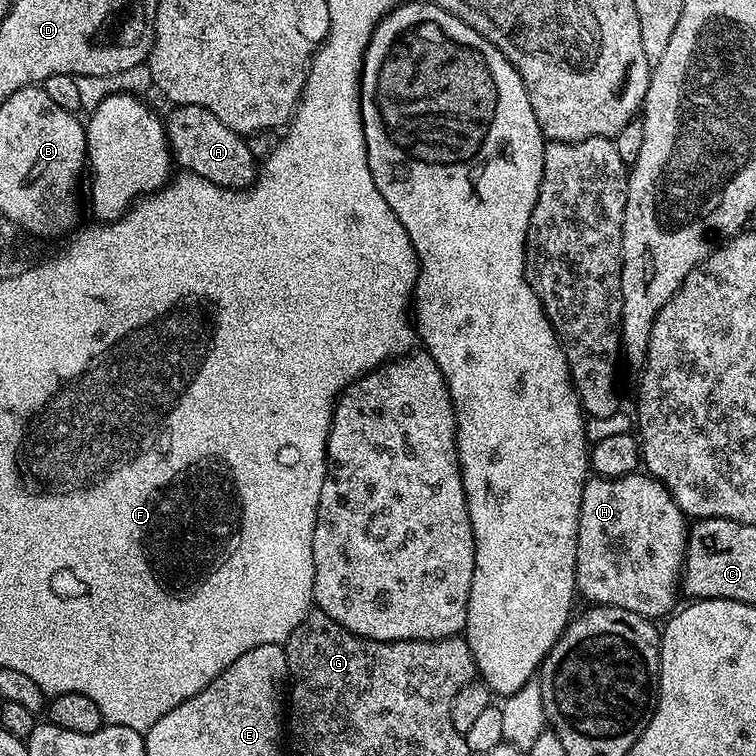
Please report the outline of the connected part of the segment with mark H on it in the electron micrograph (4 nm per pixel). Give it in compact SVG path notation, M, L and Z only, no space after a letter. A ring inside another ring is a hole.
M633 474L611 480L593 475L582 490L577 593L593 605L609 604L653 622L659 621L659 616L667 617L677 607L676 591L682 588L689 527L678 502L654 477Z

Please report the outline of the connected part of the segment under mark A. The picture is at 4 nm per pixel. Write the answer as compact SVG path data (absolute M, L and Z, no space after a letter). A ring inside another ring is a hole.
M177 104L166 116L168 147L172 149L172 158L177 165L181 164L184 172L206 178L219 188L249 188L258 175L258 160L252 156L247 139L240 133L230 130L210 110L202 106Z

